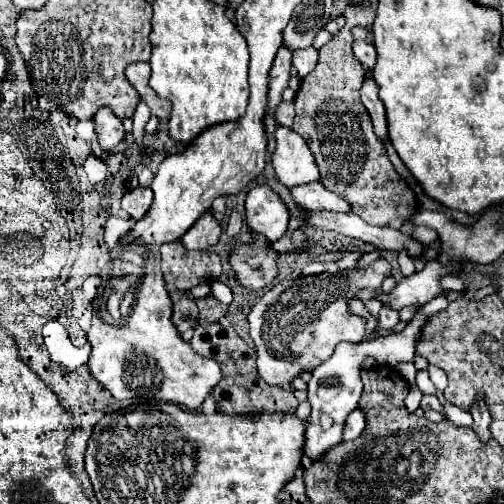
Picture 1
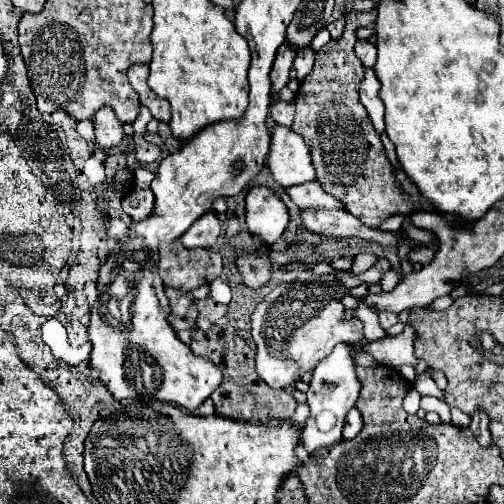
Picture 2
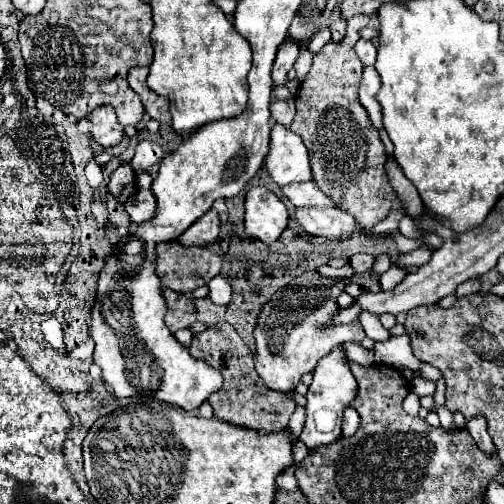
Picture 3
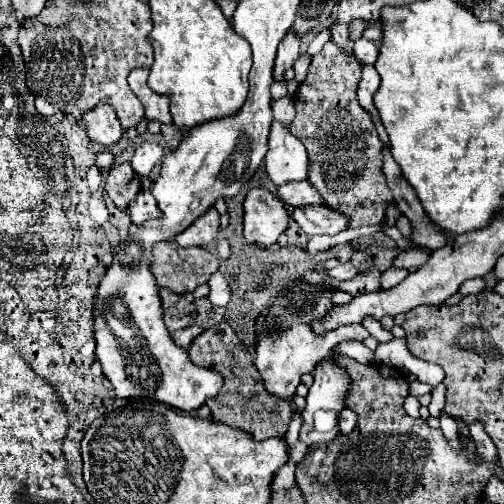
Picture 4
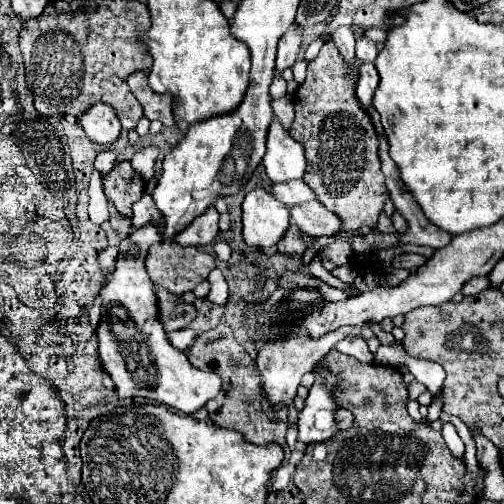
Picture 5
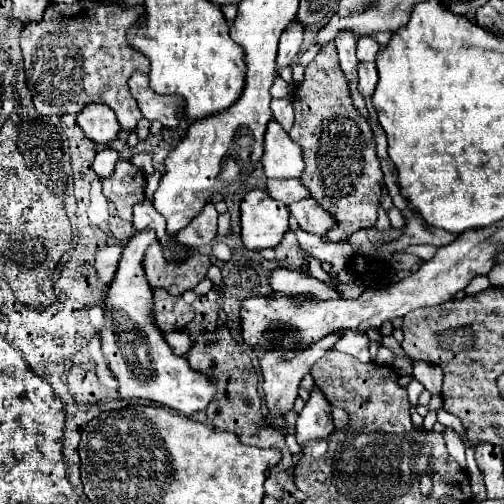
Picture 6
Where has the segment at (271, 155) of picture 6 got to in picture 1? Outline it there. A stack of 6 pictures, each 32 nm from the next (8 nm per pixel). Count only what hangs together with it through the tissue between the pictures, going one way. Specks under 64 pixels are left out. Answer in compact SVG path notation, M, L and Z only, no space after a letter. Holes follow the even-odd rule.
M278 126L274 138L276 138L276 148L270 156L270 164L274 168L276 178L286 188L316 182L318 168L308 144L300 138L300 134L296 134L290 128Z

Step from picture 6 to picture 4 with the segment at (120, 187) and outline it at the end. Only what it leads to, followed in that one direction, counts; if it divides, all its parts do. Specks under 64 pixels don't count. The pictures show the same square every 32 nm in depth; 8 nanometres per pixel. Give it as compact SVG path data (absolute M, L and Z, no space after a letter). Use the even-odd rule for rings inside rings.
M122 162L108 172L104 190L110 196L110 200L116 204L116 208L126 212L128 206L136 200L138 192L142 190L142 182L140 176L132 170L130 162Z

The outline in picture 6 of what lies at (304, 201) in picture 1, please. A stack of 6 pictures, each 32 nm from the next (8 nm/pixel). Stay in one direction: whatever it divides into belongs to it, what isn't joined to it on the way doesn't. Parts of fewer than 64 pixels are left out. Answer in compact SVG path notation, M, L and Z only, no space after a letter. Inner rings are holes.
M292 178L290 180L268 180L266 186L268 186L268 194L274 200L284 202L286 206L308 196L308 190L304 188L304 184L300 184L300 180L292 180Z

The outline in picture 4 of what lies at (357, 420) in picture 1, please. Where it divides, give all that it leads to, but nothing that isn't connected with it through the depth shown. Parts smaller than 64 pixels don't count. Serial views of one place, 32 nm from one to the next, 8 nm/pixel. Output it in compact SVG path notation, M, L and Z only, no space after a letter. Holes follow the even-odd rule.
M344 408L338 418L340 418L340 430L342 432L352 432L352 428L356 426L356 414L352 410Z

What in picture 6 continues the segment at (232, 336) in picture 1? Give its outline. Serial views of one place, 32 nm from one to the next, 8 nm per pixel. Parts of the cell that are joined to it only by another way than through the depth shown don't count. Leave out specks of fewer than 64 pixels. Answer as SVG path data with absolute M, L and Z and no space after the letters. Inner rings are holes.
M218 330L218 332L206 334L204 338L198 338L186 358L188 358L188 364L192 370L202 372L206 376L214 376L214 380L218 382L216 396L208 404L208 410L206 410L208 424L212 428L226 430L226 432L240 436L242 444L258 446L258 448L278 448L282 452L282 460L276 466L268 468L268 478L276 478L280 472L288 470L292 466L292 454L284 442L284 434L276 426L260 428L264 414L260 412L258 374L256 374L250 358L246 356L246 350L242 346L234 346L234 340L228 334L228 330Z

